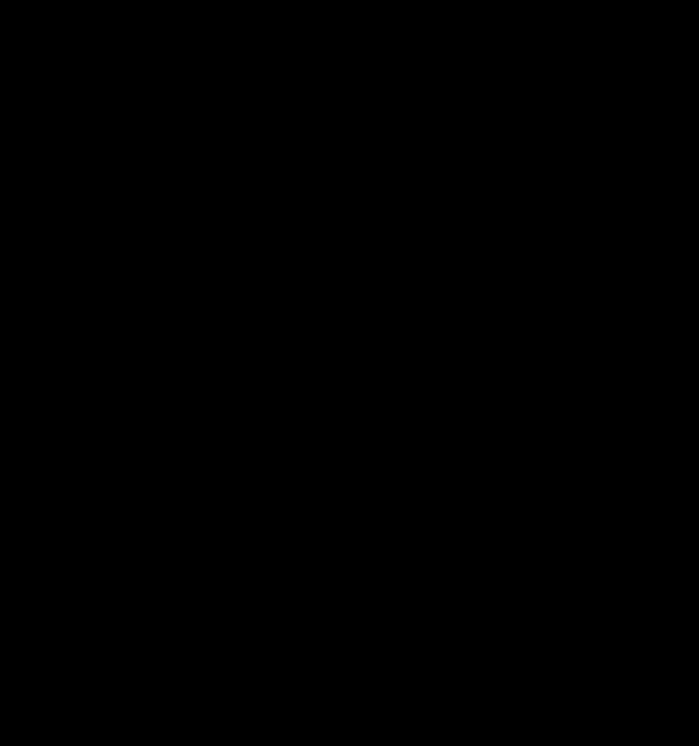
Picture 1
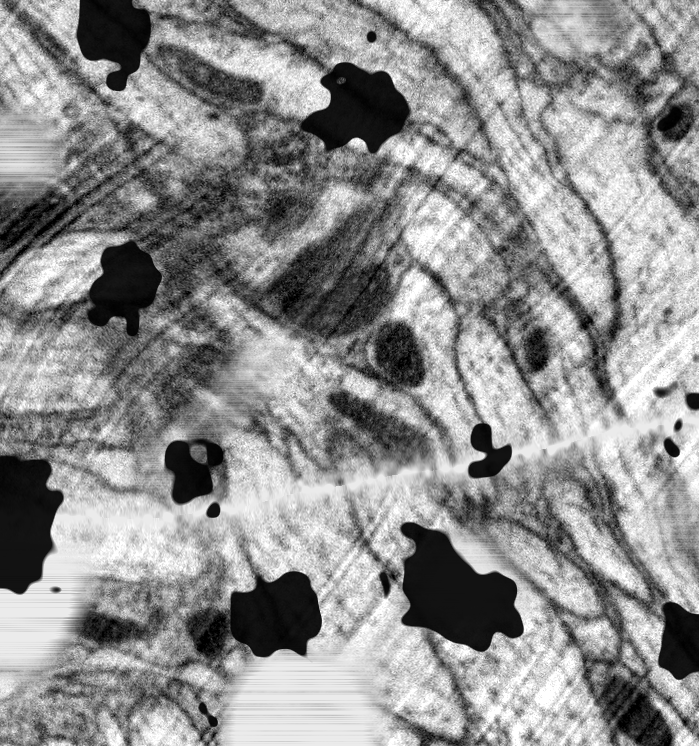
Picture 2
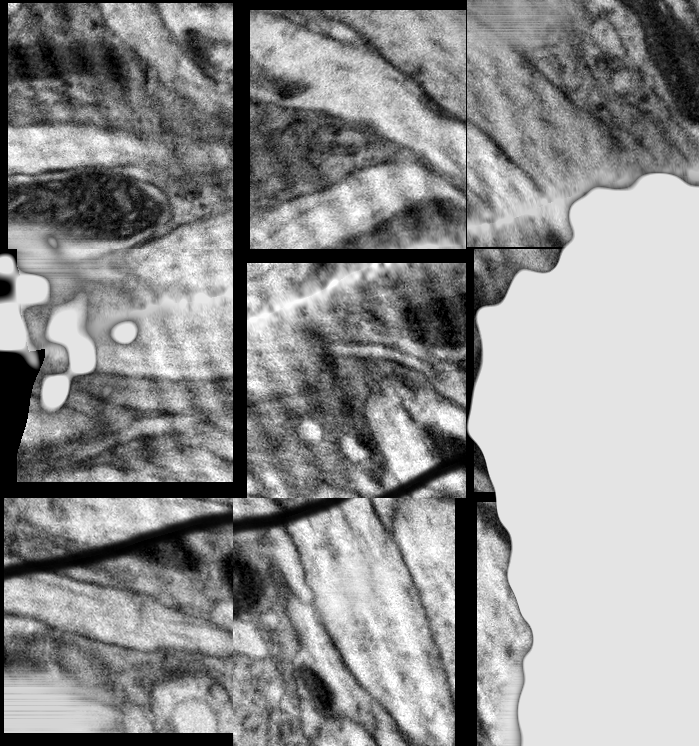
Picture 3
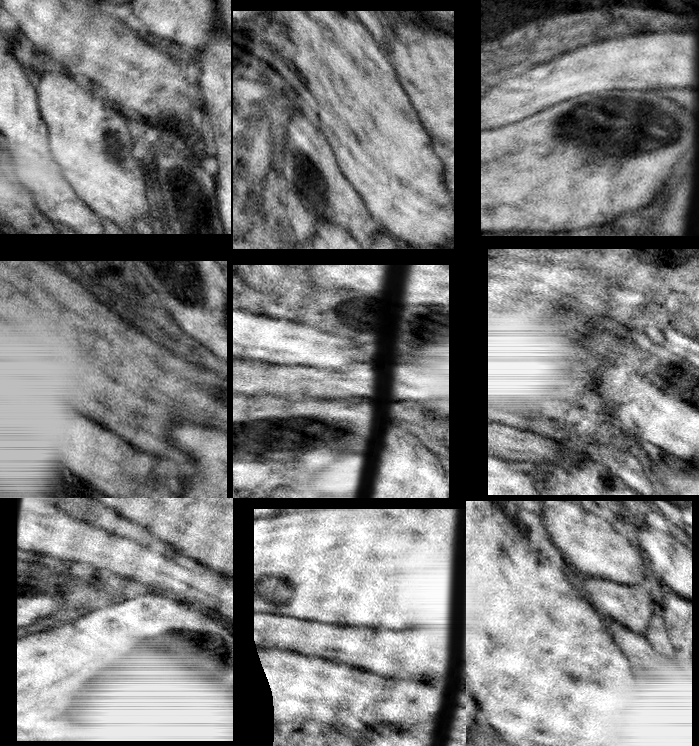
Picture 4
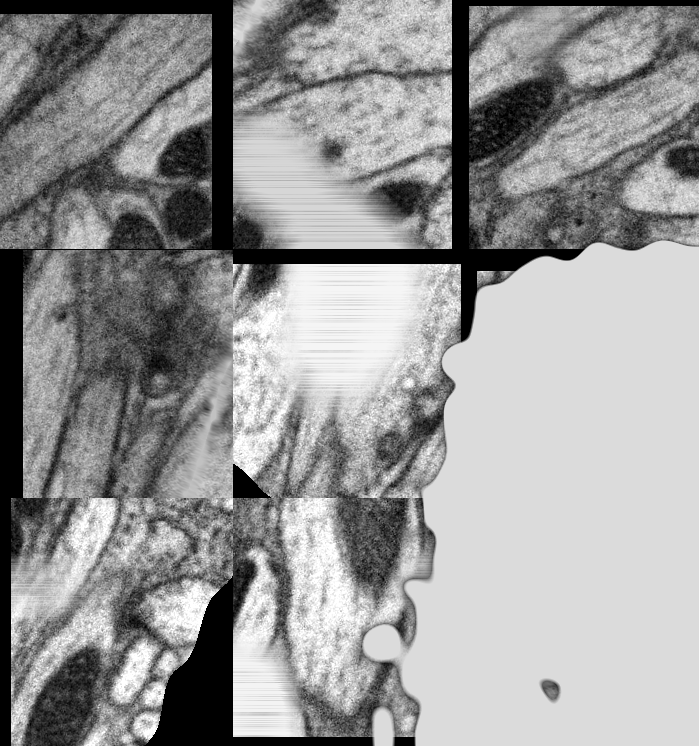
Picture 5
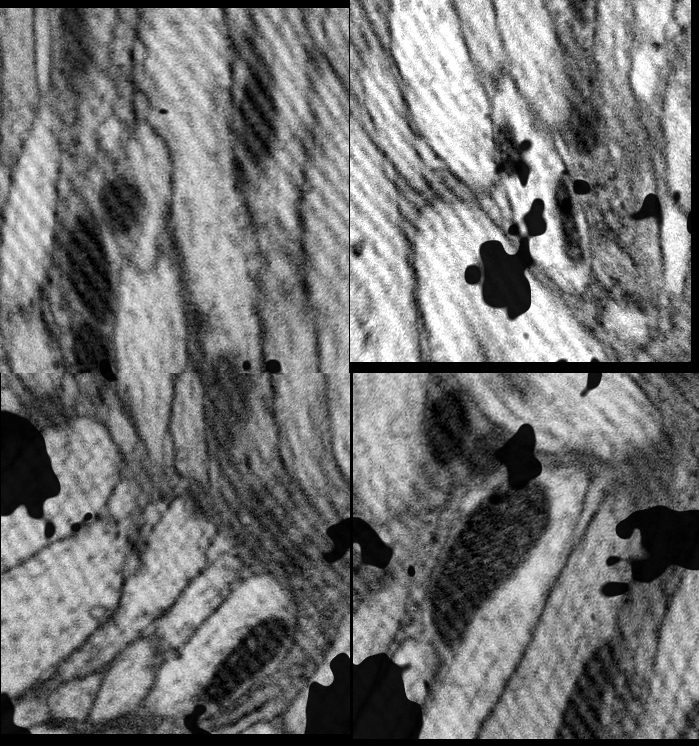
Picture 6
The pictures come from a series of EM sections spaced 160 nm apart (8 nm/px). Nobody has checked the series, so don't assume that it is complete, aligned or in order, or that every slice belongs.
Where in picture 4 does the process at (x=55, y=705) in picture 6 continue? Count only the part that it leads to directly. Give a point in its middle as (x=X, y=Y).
(x=630, y=605)

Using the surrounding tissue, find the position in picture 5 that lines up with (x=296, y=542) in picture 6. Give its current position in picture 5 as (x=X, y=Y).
(x=637, y=220)

